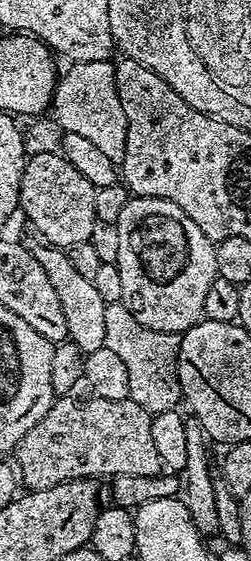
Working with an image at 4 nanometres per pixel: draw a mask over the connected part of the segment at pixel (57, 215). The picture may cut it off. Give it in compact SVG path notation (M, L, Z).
M60 152L53 154L35 154L25 163L23 179L21 180L20 212L25 212L27 220L33 224L33 229L41 233L46 246L68 250L75 243L89 240L91 231L95 231L95 195L97 188Z

